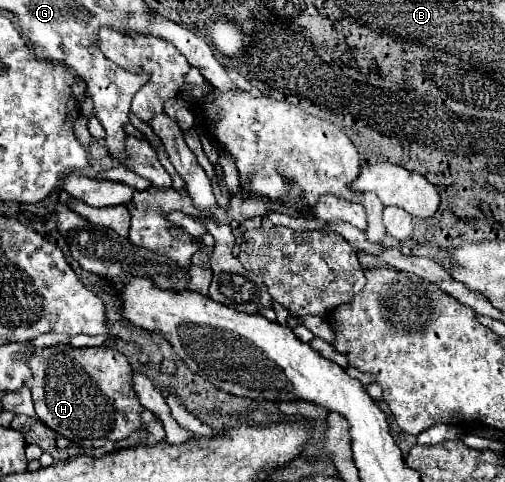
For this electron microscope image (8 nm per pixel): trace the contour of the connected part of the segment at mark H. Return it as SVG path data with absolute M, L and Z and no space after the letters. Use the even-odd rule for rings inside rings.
M67 344L37 348L31 354L31 380L25 384L33 394L35 412L39 414L41 422L47 424L57 434L69 438L71 442L83 448L101 448L107 442L125 440L133 432L141 430L141 404L133 390L133 368L129 366L127 358L111 348L73 348Z

